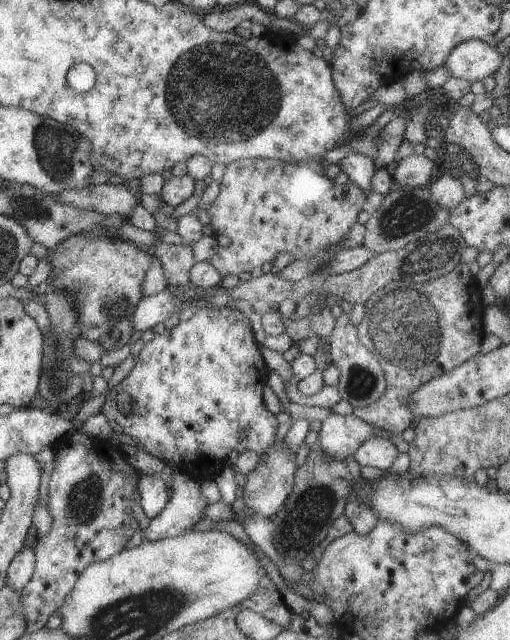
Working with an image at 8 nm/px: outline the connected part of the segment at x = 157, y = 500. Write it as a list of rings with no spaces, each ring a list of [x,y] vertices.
[[[140,474],[138,483],[138,501],[143,509],[144,515],[148,519],[157,516],[165,504],[167,504],[169,496],[167,496],[167,486],[159,475]]]

